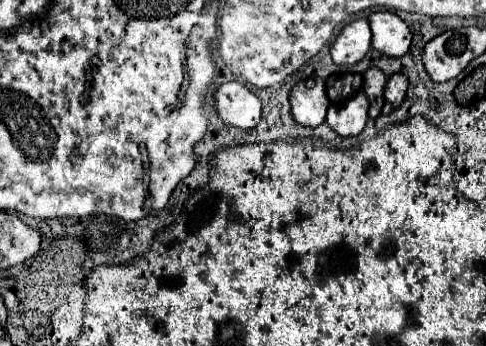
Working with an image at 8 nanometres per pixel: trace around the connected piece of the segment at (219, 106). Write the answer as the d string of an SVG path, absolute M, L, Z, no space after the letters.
M239 81L219 85L213 99L219 119L227 125L253 129L261 119L261 101Z

